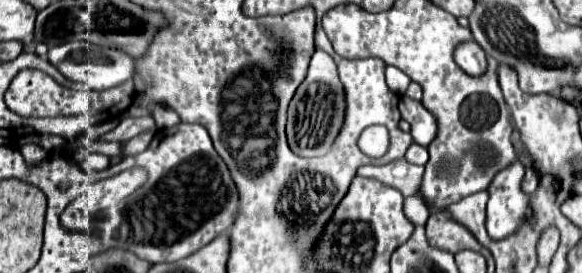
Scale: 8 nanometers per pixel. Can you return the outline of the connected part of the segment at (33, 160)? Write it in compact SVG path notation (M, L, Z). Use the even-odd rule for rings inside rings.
M23 145L19 151L21 151L23 159L25 159L29 165L43 163L43 161L49 157L49 153L47 153L43 147L39 147L39 145Z

